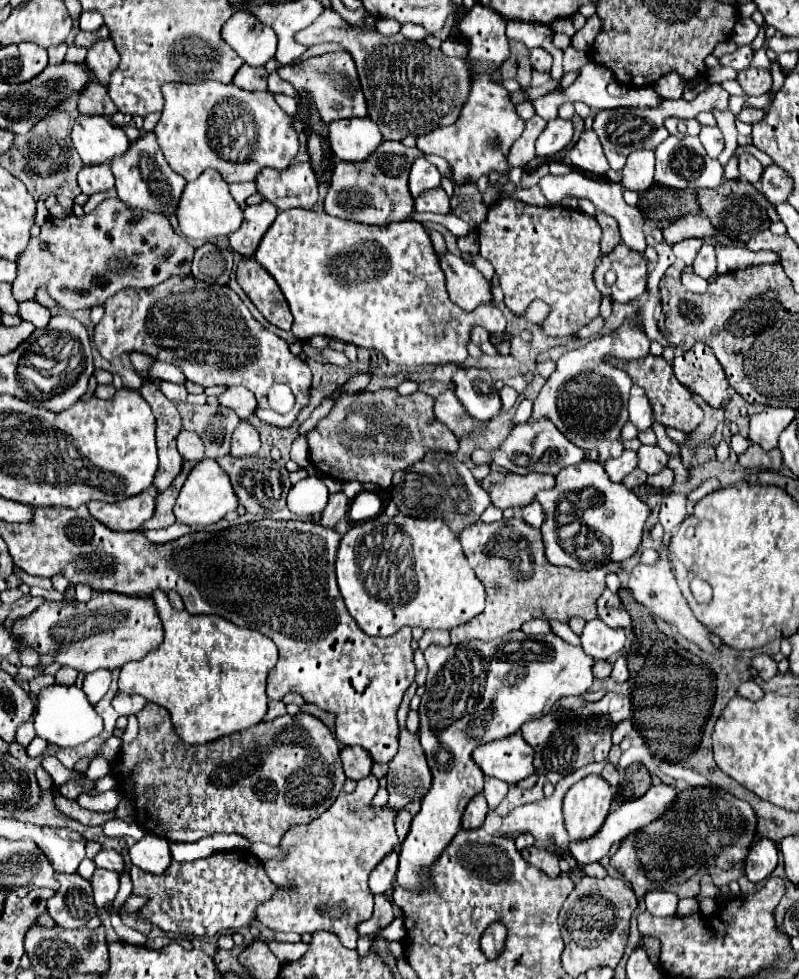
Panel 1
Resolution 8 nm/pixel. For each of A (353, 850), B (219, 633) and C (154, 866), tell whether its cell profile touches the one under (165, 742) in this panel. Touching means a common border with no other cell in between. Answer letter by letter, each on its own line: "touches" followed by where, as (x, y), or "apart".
A: touches (312, 819)
B: touches (200, 743)
C: touches (159, 836)

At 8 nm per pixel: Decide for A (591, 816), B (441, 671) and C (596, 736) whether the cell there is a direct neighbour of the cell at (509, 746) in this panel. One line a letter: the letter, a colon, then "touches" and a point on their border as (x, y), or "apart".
A: apart
B: touches (486, 743)
C: touches (531, 747)

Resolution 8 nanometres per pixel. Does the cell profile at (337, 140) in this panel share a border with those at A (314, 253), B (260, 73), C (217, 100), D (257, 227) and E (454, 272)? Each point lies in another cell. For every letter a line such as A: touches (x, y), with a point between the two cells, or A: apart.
A: apart
B: apart
C: apart
D: apart
E: apart

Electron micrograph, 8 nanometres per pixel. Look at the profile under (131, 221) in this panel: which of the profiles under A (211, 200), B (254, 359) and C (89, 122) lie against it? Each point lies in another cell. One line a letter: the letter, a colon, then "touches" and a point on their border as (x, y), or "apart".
A: touches (188, 239)
B: touches (144, 288)
C: apart

